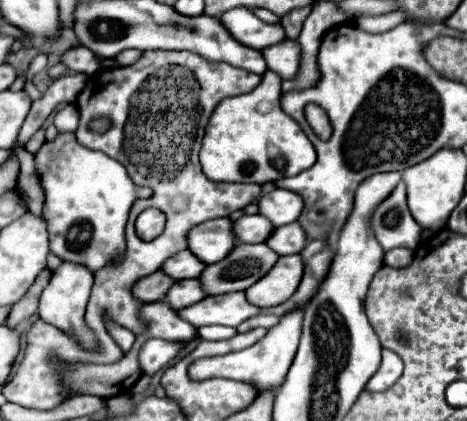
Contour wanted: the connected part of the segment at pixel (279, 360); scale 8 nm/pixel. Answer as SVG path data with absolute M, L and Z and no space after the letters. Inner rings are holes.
M302 310L300 312L290 312L288 316L282 316L280 324L276 324L276 328L270 328L268 334L264 336L264 340L260 340L252 348L232 352L230 356L216 356L216 358L198 360L198 362L194 362L190 366L190 376L194 380L204 380L204 378L208 378L208 374L212 374L212 376L228 374L228 378L232 378L232 380L246 382L246 384L254 386L258 390L258 394L262 394L266 390L280 388L286 374L288 374L288 368L290 368L290 364L294 360L296 348L298 348L300 324L302 324Z

